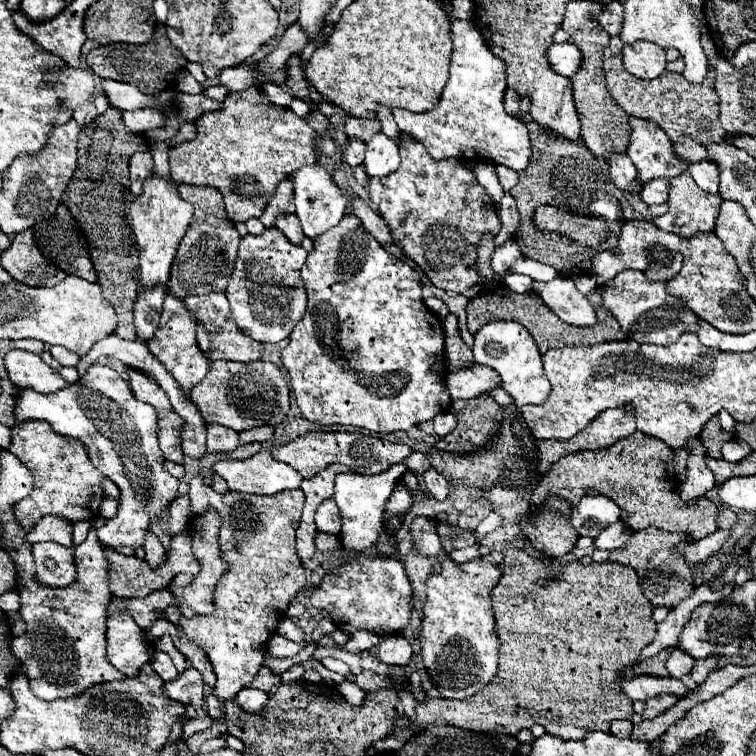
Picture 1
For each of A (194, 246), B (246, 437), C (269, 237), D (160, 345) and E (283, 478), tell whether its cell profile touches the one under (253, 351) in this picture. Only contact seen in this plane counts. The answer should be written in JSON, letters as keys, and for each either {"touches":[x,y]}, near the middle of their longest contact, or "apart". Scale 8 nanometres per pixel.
{"A":{"touches":[203,294]},"B":"apart","C":{"touches":[236,322]},"D":{"touches":[195,331]},"E":"apart"}

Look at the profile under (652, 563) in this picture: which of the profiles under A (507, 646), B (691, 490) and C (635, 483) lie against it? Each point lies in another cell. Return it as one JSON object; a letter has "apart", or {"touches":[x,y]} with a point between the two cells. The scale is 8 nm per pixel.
{"A":{"touches":[638,580]},"B":"apart","C":{"touches":[664,531]}}

